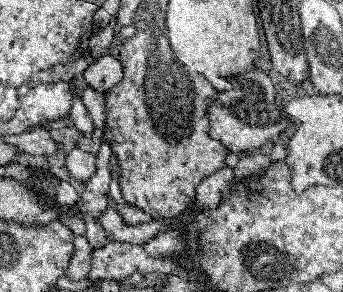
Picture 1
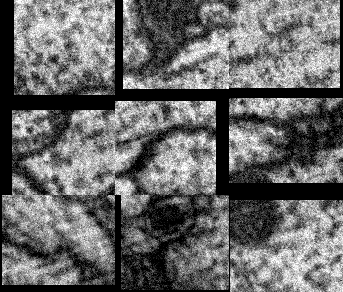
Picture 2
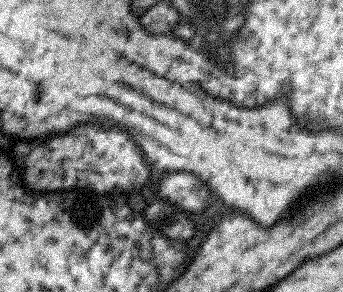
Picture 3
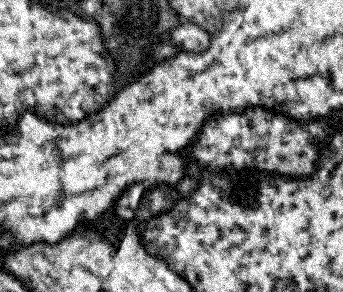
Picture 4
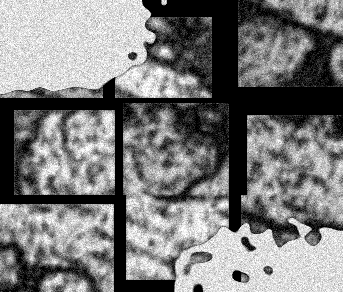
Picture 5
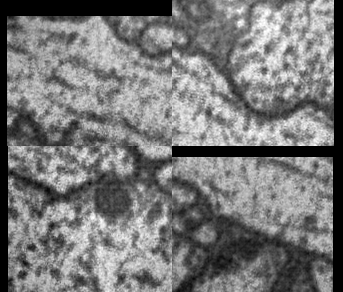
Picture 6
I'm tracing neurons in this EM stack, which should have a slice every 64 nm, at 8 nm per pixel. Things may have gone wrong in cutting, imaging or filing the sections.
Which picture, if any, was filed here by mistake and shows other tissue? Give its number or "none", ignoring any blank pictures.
1

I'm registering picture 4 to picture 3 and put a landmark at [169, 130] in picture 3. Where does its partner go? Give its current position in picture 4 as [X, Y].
[148, 143]

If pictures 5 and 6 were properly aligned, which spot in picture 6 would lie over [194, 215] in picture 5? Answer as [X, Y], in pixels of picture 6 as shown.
[287, 129]

